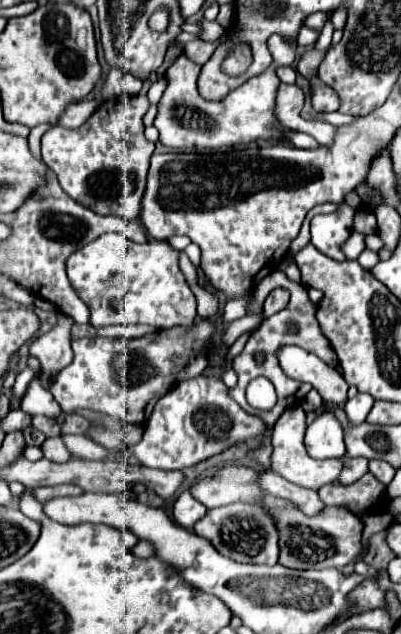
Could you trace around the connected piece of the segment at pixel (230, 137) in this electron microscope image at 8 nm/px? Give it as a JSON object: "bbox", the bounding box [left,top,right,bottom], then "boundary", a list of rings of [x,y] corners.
{"bbox":[155,53,285,149],"boundary":[[[185,53],[175,57],[175,61],[165,71],[167,89],[157,105],[155,127],[159,129],[159,141],[171,149],[221,149],[233,145],[249,145],[257,139],[285,139],[285,125],[275,117],[275,97],[279,79],[275,75],[275,65],[265,73],[251,77],[247,83],[231,91],[223,101],[207,101],[197,91],[197,77],[201,65],[187,59]]]}

